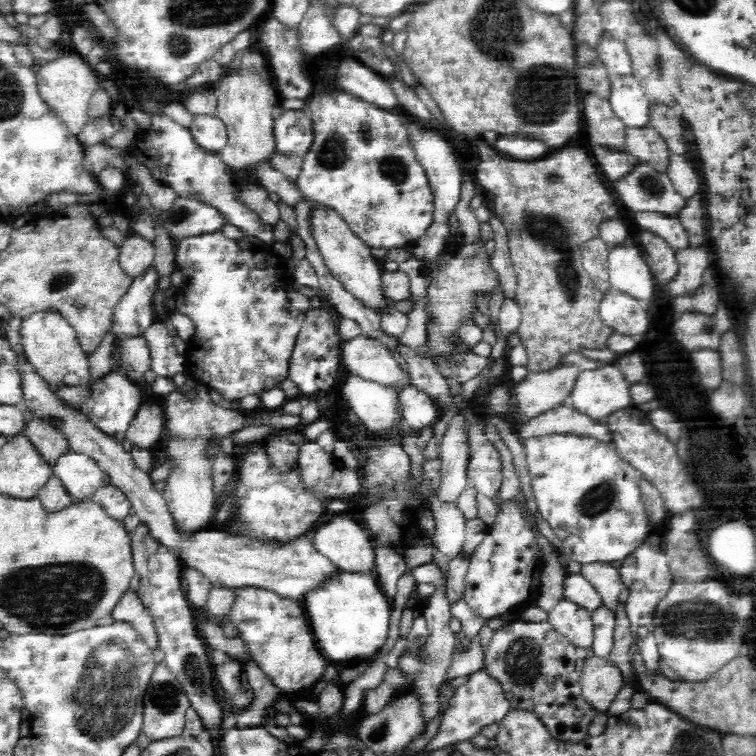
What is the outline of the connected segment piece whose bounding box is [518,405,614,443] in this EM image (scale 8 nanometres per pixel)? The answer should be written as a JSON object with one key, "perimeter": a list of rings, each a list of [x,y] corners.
{"perimeter":[[[564,405],[550,408],[547,412],[524,422],[518,437],[522,440],[530,436],[574,434],[580,437],[593,437],[601,442],[613,442],[614,436],[608,424],[602,424],[586,414]]]}

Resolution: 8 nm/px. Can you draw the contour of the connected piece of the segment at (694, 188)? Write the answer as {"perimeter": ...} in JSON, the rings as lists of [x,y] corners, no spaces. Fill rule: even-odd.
{"perimeter":[[[671,153],[666,174],[671,178],[674,188],[684,200],[700,192],[700,176],[684,155]]]}

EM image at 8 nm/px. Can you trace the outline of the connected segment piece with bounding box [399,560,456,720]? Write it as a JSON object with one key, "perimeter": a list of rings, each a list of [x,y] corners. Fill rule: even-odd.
{"perimeter":[[[430,560],[428,564],[424,564],[413,570],[413,576],[415,577],[415,582],[421,583],[426,582],[432,586],[432,594],[428,596],[428,602],[422,615],[425,616],[426,623],[428,624],[428,636],[425,641],[425,656],[427,656],[427,663],[422,667],[418,663],[411,662],[408,655],[402,655],[399,660],[399,664],[409,670],[409,672],[415,672],[415,681],[413,682],[413,688],[415,688],[419,694],[421,694],[421,699],[425,702],[425,716],[428,719],[433,719],[438,714],[440,705],[438,705],[438,686],[446,674],[446,670],[450,667],[452,660],[452,652],[454,652],[454,645],[456,644],[456,633],[452,632],[449,627],[449,622],[451,616],[450,612],[450,600],[448,598],[448,587],[446,572],[436,564],[436,560]]]}

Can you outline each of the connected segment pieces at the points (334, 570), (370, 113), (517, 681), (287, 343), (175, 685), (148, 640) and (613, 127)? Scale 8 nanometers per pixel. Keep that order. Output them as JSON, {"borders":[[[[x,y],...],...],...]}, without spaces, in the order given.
{"borders":[[[[28,360],[26,362],[22,361],[21,371],[24,385],[24,400],[22,406],[28,408],[36,417],[50,417],[51,415],[52,417],[60,417],[62,429],[64,429],[64,433],[66,433],[68,441],[70,441],[69,449],[74,449],[82,454],[92,456],[92,458],[96,460],[96,463],[101,466],[105,474],[110,476],[111,484],[121,489],[122,492],[126,494],[126,497],[130,499],[132,513],[140,518],[141,524],[148,529],[150,536],[154,538],[156,543],[174,554],[182,564],[186,564],[202,572],[214,586],[228,589],[232,588],[232,586],[253,584],[254,586],[269,588],[276,594],[285,596],[286,598],[303,599],[307,594],[317,591],[324,585],[327,587],[337,576],[343,573],[336,563],[322,555],[322,553],[314,547],[312,539],[306,539],[306,537],[297,538],[293,543],[279,544],[280,546],[265,546],[262,543],[258,543],[258,541],[226,535],[226,531],[218,531],[212,528],[200,529],[195,533],[186,532],[178,528],[176,519],[172,516],[172,512],[170,512],[167,500],[164,499],[163,492],[158,492],[158,490],[156,490],[149,473],[137,469],[133,457],[124,450],[123,444],[119,444],[112,438],[109,438],[109,436],[104,435],[94,424],[91,424],[87,420],[87,417],[79,410],[74,410],[72,407],[66,406],[64,401],[48,388],[46,381],[36,373],[34,367]]],[[[330,88],[330,90],[324,90],[320,94],[311,94],[306,100],[305,106],[308,106],[310,110],[310,116],[312,116],[312,144],[308,148],[308,152],[303,155],[303,164],[298,174],[298,178],[295,180],[295,186],[299,189],[299,192],[305,196],[306,200],[309,200],[314,207],[322,207],[326,211],[334,212],[336,216],[342,218],[344,223],[350,228],[352,233],[356,234],[358,238],[362,239],[362,242],[366,243],[366,246],[370,248],[387,248],[391,249],[398,247],[401,249],[411,248],[415,244],[415,240],[422,237],[422,234],[426,233],[428,224],[432,222],[432,212],[434,206],[434,197],[427,181],[427,174],[425,173],[422,163],[417,157],[417,152],[414,148],[412,138],[412,124],[410,123],[409,116],[400,116],[393,111],[389,111],[380,108],[370,102],[362,100],[359,96],[352,94],[346,90],[336,90],[336,88]]],[[[514,619],[495,630],[492,642],[483,658],[486,673],[502,687],[511,709],[533,712],[557,741],[570,744],[581,743],[587,738],[588,726],[599,712],[583,697],[579,681],[582,659],[578,658],[575,650],[576,646],[570,642],[570,639],[558,632],[550,621],[538,623]]],[[[221,230],[178,239],[177,242],[174,243],[174,256],[176,270],[182,273],[183,278],[183,283],[180,288],[175,290],[174,298],[176,300],[176,308],[174,312],[186,314],[195,326],[195,333],[188,341],[187,348],[189,348],[189,351],[186,364],[186,366],[191,368],[193,378],[198,383],[202,382],[205,385],[209,385],[209,388],[214,388],[216,394],[220,394],[224,400],[228,401],[239,401],[244,398],[244,396],[248,396],[248,394],[256,394],[256,390],[273,388],[276,382],[286,379],[288,376],[288,358],[290,358],[296,336],[302,326],[302,320],[304,320],[305,316],[304,311],[298,311],[290,305],[288,286],[291,276],[284,268],[286,260],[280,255],[277,255],[271,248],[253,247],[252,245],[232,240]]],[[[163,662],[156,665],[147,689],[148,692],[144,696],[143,732],[150,738],[150,742],[183,736],[185,714],[191,707],[191,703],[180,682]]],[[[130,588],[114,607],[111,617],[114,618],[115,622],[130,625],[136,634],[140,635],[142,641],[148,645],[148,648],[154,650],[159,647],[158,635],[152,617],[144,608],[136,592]]],[[[598,95],[584,98],[584,124],[592,144],[610,151],[625,152],[625,124],[616,116],[609,100]]]]}

